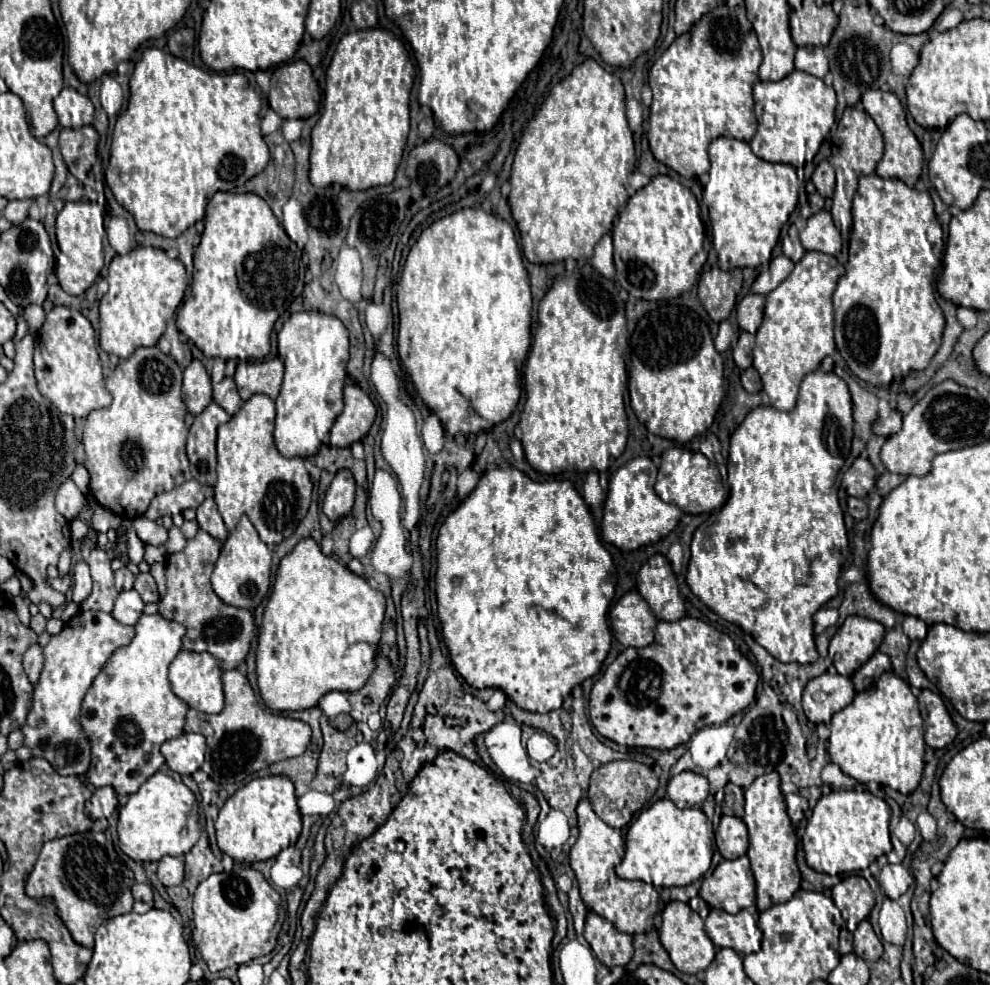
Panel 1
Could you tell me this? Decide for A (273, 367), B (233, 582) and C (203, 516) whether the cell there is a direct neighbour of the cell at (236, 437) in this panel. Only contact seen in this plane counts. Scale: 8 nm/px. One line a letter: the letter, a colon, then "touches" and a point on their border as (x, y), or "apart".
A: touches (259, 394)
B: touches (254, 528)
C: touches (219, 512)

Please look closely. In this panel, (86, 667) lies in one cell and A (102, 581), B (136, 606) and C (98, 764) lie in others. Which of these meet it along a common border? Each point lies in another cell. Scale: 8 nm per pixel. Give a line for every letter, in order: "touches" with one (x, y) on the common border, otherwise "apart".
A: touches (96, 610)
B: touches (120, 622)
C: touches (86, 693)

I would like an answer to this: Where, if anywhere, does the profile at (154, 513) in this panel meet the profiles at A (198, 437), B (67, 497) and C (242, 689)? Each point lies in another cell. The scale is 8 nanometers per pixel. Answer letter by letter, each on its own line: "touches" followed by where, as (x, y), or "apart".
A: touches (202, 482)
B: apart
C: apart

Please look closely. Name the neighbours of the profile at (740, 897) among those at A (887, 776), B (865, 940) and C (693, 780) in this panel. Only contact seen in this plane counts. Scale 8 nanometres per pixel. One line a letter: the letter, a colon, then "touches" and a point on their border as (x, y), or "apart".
A: apart
B: apart
C: apart

